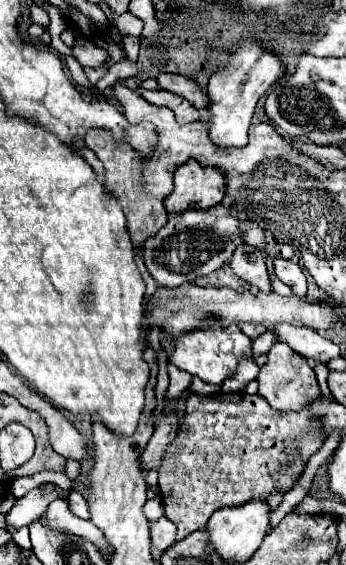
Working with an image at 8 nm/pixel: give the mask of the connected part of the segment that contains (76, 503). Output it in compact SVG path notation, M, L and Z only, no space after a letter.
M71 491L67 499L69 499L69 507L71 507L71 511L73 511L77 517L81 517L81 519L87 519L87 517L89 517L87 501L83 499L83 495L81 495L81 493L77 493L77 491Z

